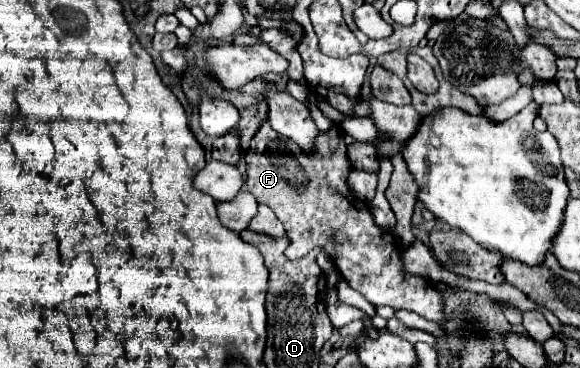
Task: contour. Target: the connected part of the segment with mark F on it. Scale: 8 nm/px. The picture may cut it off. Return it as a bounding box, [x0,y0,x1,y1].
[246,121,444,323]

